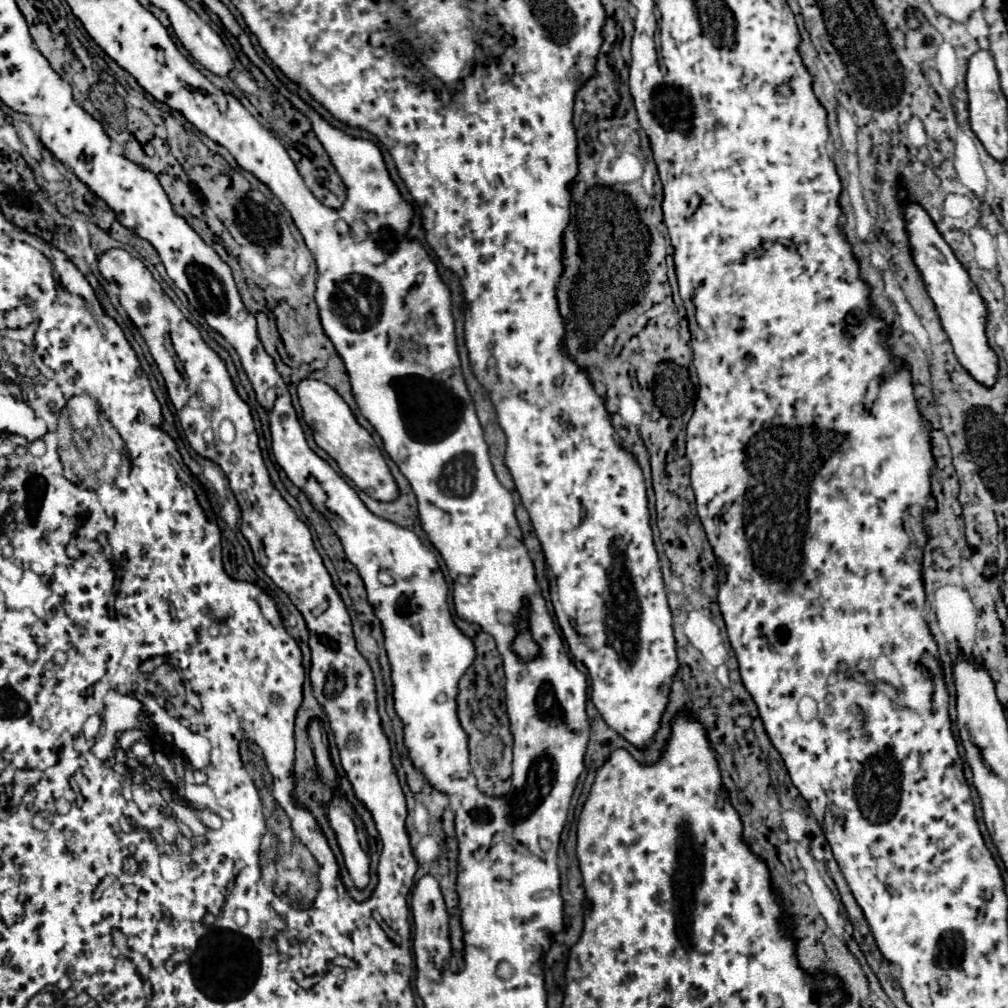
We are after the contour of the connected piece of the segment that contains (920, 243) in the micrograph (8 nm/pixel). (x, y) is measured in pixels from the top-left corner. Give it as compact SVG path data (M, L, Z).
M907 202L905 220L907 220L907 232L909 232L909 242L911 242L915 264L925 280L929 296L933 298L933 302L937 306L941 324L943 324L943 328L945 328L945 332L955 348L957 360L969 372L969 376L973 376L973 380L991 388L995 384L995 378L999 372L999 358L987 342L985 324L989 318L989 310L987 310L983 296L979 294L977 286L969 278L967 270L955 258L953 250L945 244L945 240L937 232L929 214L919 204Z

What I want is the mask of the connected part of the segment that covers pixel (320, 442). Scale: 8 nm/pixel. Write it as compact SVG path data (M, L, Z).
M307 378L301 380L299 388L297 388L303 412L305 412L305 420L307 424L313 428L313 436L319 448L323 448L341 468L341 472L359 488L359 490L369 490L369 496L373 500L379 502L393 502L399 496L399 488L397 482L381 454L381 450L377 450L377 444L373 440L373 436L357 422L357 418L353 416L351 408L347 406L347 402L325 382Z

